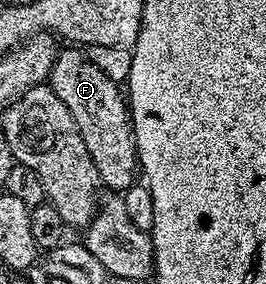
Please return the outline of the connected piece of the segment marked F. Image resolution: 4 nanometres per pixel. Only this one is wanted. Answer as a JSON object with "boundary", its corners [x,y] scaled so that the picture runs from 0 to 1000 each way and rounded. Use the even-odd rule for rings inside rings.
{"boundary":[[[248,169],[222,183],[211,222],[195,222],[184,306],[226,363],[256,377],[271,419],[286,419],[316,518],[331,518],[331,546],[346,546],[346,574],[361,574],[372,641],[455,687],[500,658],[526,623],[519,521],[504,500],[504,444],[477,345],[462,317],[459,327],[444,317],[455,313],[447,289],[406,278],[406,264],[391,264],[391,250],[376,250],[376,236],[361,236],[361,222],[346,222],[305,169]]]}

